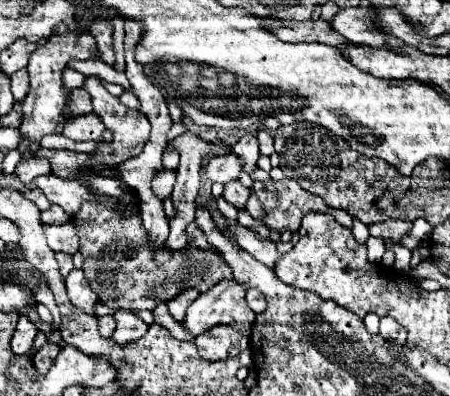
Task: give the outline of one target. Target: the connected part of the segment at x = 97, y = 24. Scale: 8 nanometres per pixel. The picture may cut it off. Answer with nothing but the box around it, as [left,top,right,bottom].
[91,19,115,67]

